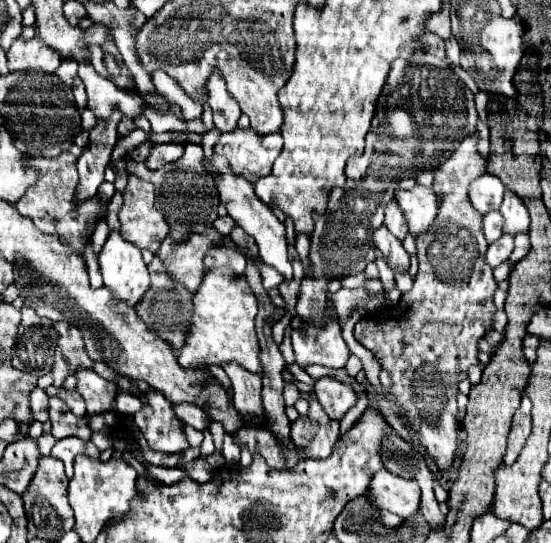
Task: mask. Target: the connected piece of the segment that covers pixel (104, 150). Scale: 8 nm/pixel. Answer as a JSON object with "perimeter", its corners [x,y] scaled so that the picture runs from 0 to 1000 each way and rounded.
{"perimeter":[[[220,208],[198,212],[191,223],[176,223],[176,230],[162,241],[165,267],[151,278],[147,293],[140,293],[143,315],[143,341],[136,352],[136,374],[147,378],[151,370],[172,363],[180,341],[191,333],[187,315],[201,293],[205,267],[212,263],[212,227],[220,223]]]}

